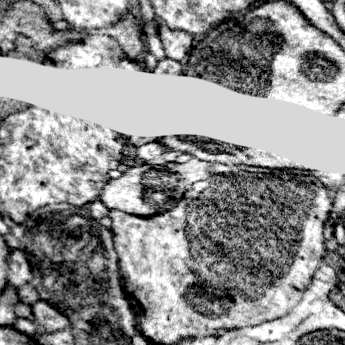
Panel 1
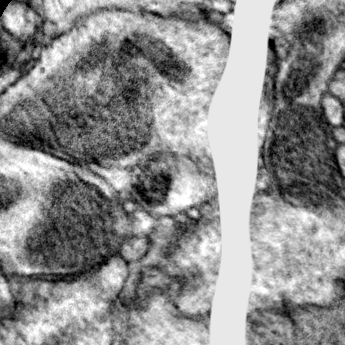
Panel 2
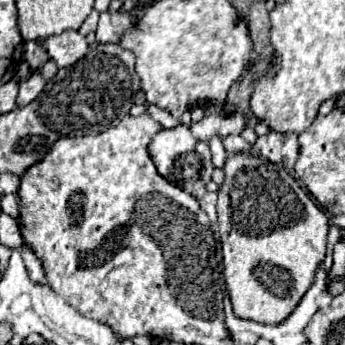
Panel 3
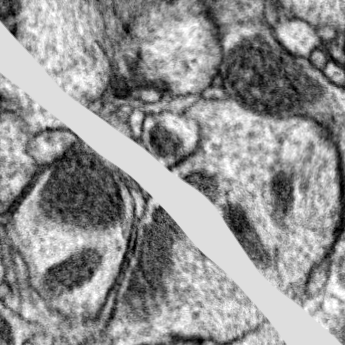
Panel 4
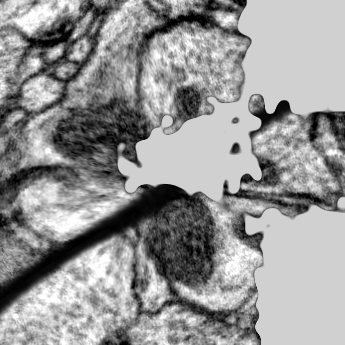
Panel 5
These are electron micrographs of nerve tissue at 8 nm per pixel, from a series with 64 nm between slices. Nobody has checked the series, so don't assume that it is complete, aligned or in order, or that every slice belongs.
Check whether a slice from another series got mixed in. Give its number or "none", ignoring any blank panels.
none

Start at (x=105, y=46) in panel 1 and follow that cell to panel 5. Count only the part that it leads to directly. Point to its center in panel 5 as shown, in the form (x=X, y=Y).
(x=52, y=213)

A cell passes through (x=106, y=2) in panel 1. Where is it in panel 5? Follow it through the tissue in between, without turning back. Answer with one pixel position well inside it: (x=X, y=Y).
(x=57, y=294)

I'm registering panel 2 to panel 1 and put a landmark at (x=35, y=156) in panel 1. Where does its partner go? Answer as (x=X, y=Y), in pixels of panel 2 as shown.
(x=317, y=258)

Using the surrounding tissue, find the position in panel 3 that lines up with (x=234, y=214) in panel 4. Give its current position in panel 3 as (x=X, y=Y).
(x=122, y=229)

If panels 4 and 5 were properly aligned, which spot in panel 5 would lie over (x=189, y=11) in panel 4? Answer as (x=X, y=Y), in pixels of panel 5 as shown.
(x=12, y=201)

